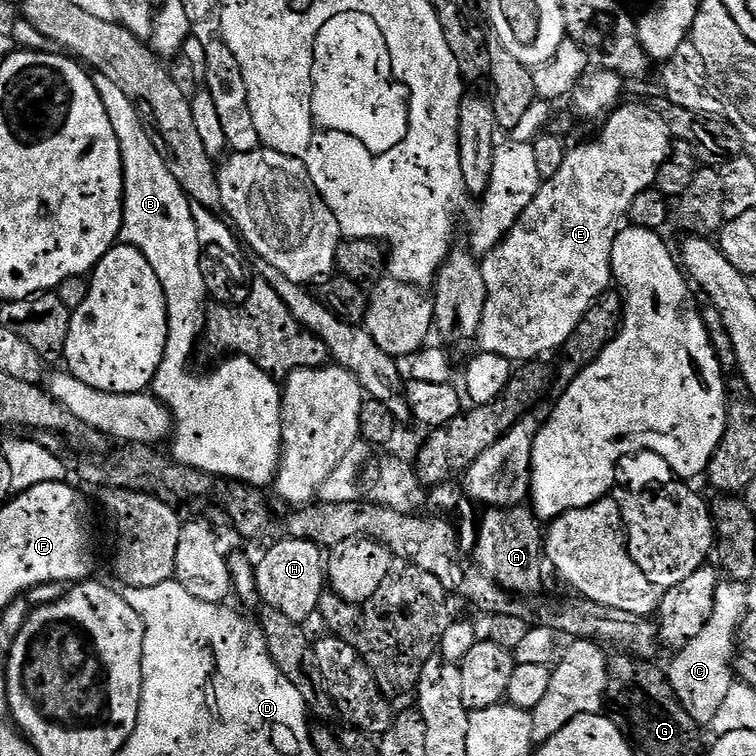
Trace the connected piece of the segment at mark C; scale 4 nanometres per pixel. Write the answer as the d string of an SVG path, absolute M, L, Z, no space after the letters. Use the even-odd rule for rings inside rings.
M721 579L714 594L714 614L710 614L710 622L706 622L702 634L698 634L698 638L694 638L690 646L679 649L673 655L676 657L673 658L672 665L667 665L666 675L670 686L686 714L690 714L693 724L697 726L711 725L726 694L730 694L730 686L734 682L734 661L738 656L740 625L750 612L748 588L747 583L739 580Z

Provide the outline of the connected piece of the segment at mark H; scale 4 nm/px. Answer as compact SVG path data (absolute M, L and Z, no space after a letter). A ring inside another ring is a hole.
M283 538L255 565L256 585L261 601L299 622L307 622L317 615L320 600L326 593L328 566L325 549L309 540Z

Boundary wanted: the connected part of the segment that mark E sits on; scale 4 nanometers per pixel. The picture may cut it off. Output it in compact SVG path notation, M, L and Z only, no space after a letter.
M623 103L603 121L602 127L604 129L601 130L600 137L597 140L592 140L589 144L580 144L577 148L569 147L558 174L554 174L554 178L541 183L534 200L530 202L530 206L527 206L525 212L518 218L516 225L509 230L507 236L491 252L483 257L482 267L486 278L486 302L482 314L482 326L478 333L479 351L493 352L513 362L536 362L544 358L547 352L559 353L565 342L570 338L570 334L574 334L578 322L582 322L586 310L590 310L590 306L595 300L600 299L613 287L612 251L614 250L614 238L619 234L622 221L627 217L634 198L638 198L638 194L642 194L647 188L655 185L658 170L662 166L662 162L666 162L666 158L672 150L674 137L668 131L667 122L660 117L659 112L653 110L649 105L648 108L644 104Z

